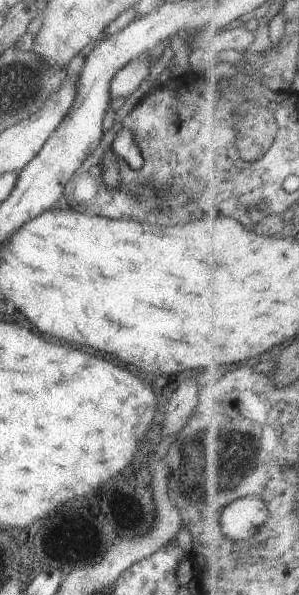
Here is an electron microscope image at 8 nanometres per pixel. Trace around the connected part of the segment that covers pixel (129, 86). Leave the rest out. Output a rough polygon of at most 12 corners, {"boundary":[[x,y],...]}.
{"boundary":[[148,58],[125,63],[112,76],[109,101],[143,87]]}

